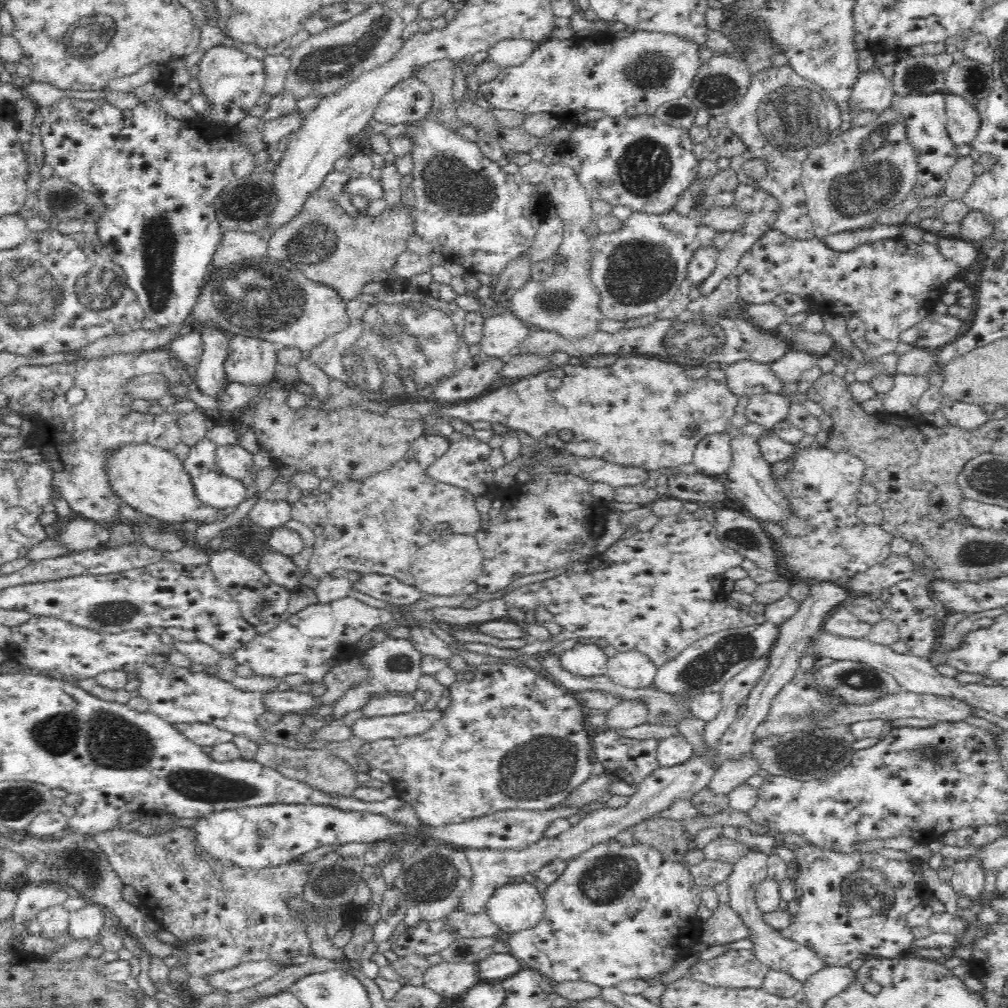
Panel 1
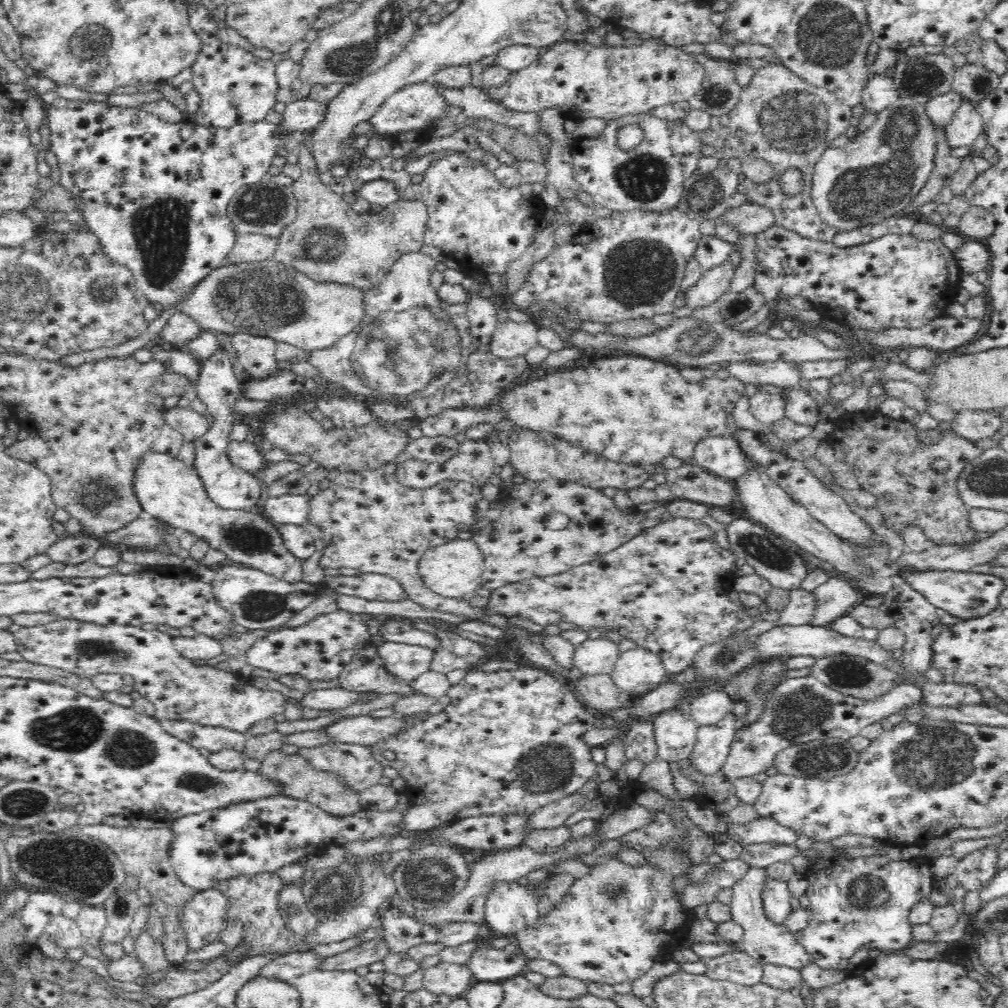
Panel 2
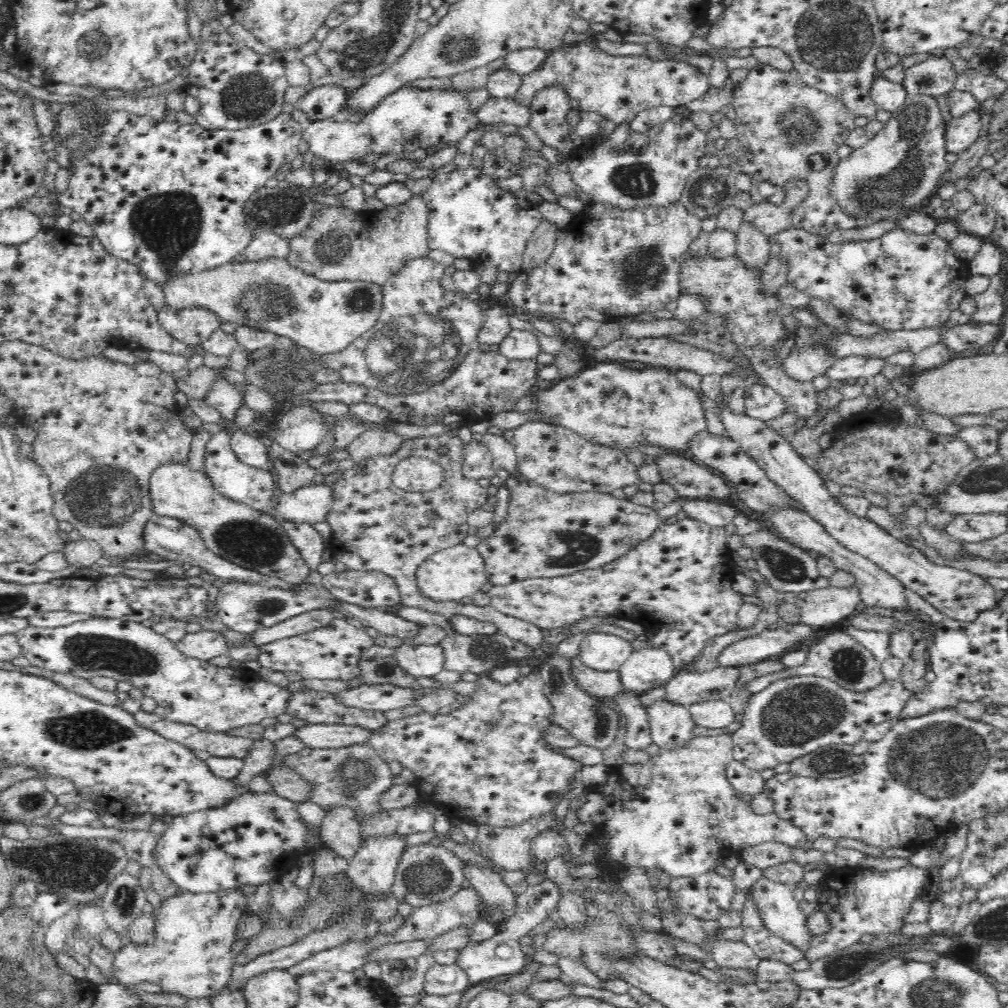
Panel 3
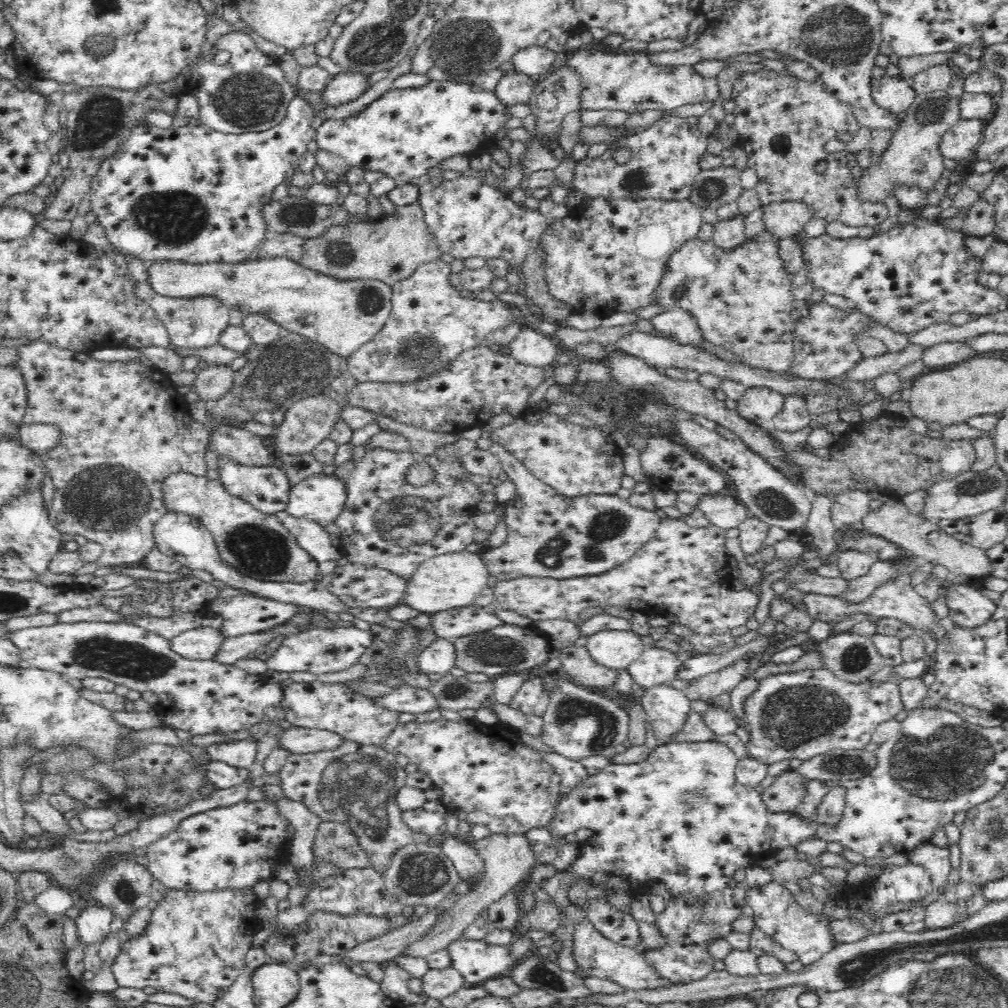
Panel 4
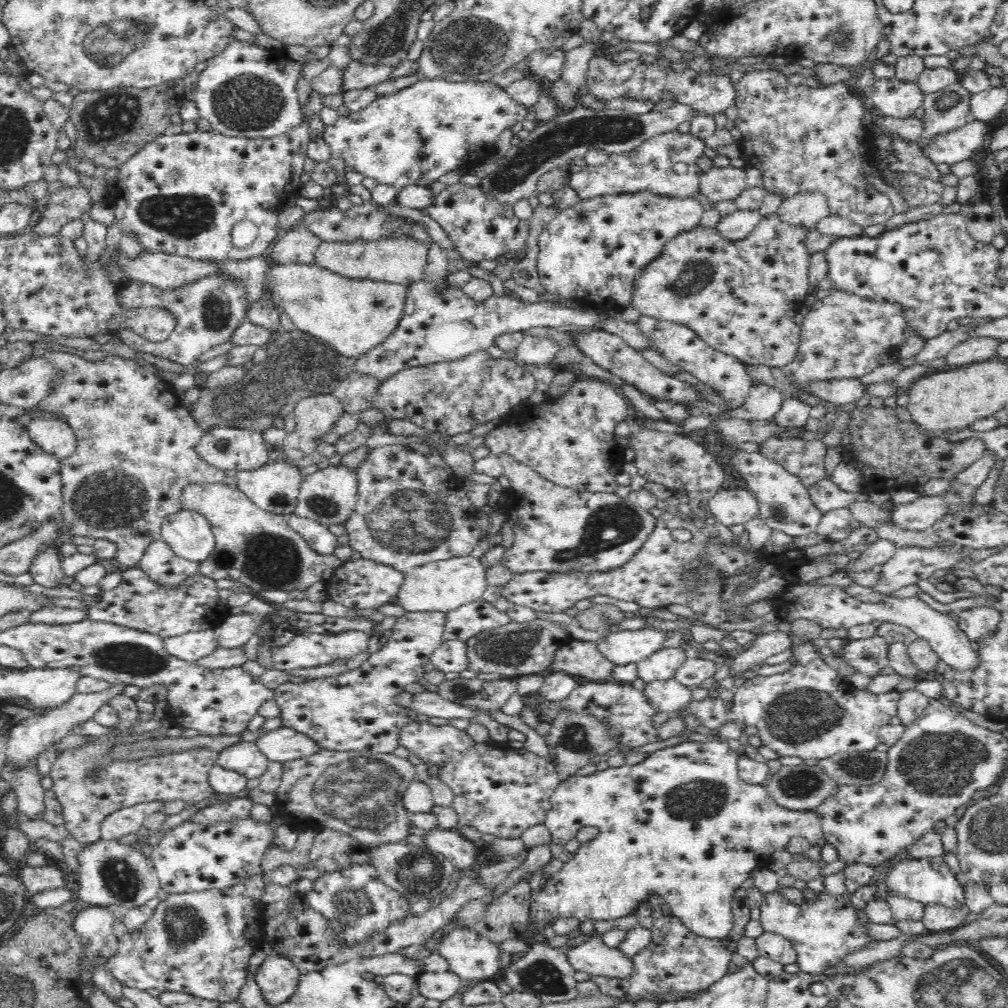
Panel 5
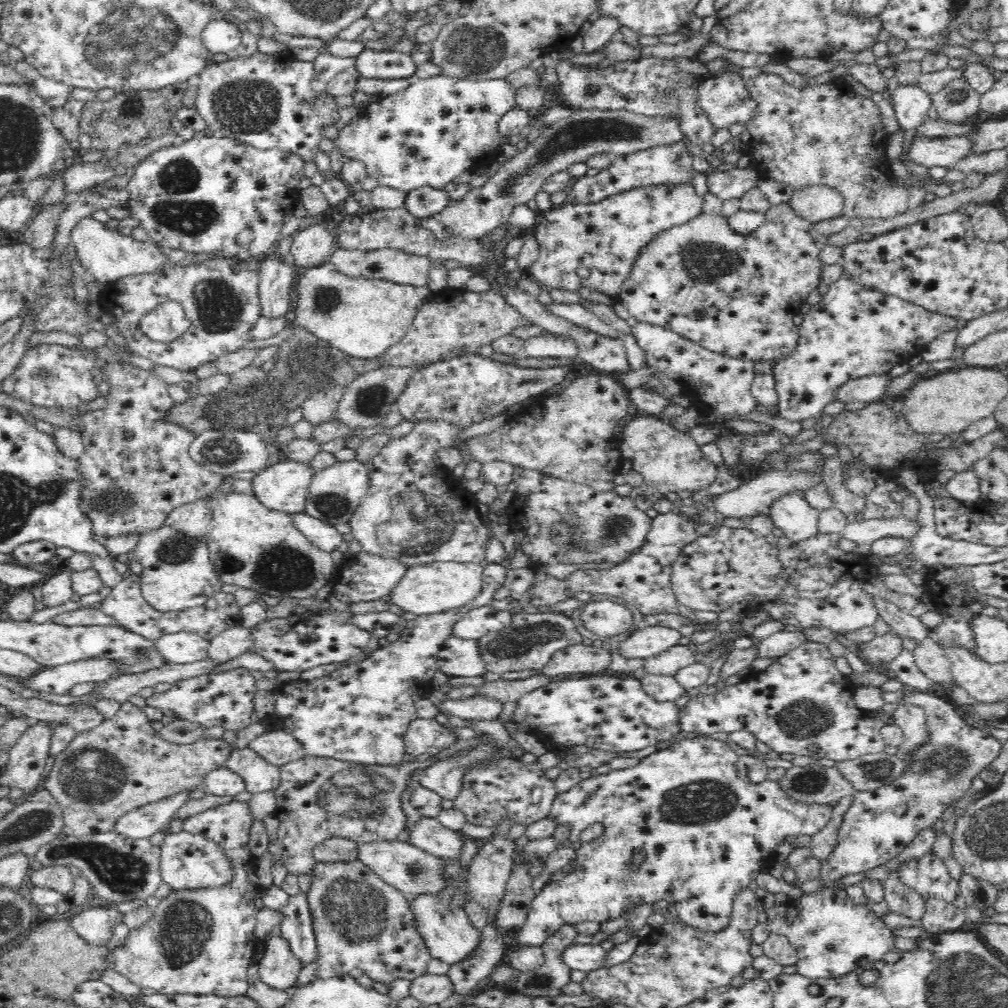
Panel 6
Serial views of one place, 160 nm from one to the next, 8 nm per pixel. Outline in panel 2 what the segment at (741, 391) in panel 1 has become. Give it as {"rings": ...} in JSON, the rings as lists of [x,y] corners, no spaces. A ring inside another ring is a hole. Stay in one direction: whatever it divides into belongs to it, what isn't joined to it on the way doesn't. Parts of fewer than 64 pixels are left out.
{"rings":[[[771,361],[760,364],[750,364],[750,362],[734,362],[727,368],[730,377],[736,379],[738,383],[752,384],[754,387],[770,386],[781,388],[797,387],[800,379],[798,375],[798,365],[783,361]]]}

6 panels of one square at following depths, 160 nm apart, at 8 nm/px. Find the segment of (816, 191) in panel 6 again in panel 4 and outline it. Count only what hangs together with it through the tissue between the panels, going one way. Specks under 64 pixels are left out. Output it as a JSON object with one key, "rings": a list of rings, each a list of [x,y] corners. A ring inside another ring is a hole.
{"rings":[[[784,201],[761,206],[763,224],[774,238],[791,238],[802,232],[811,219],[810,211],[802,202]]]}

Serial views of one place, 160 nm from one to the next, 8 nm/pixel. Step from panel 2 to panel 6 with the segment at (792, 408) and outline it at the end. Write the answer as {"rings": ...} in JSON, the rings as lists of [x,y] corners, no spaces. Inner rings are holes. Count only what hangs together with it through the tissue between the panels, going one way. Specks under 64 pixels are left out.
{"rings":[[[789,203],[778,204],[778,206],[772,206],[765,212],[765,221],[754,232],[742,235],[734,232],[727,223],[727,217],[723,214],[709,214],[700,213],[700,216],[693,218],[690,222],[682,224],[680,226],[674,226],[662,234],[658,234],[640,254],[632,272],[624,286],[622,286],[620,302],[632,317],[639,320],[639,322],[650,322],[655,326],[662,326],[670,328],[680,335],[685,336],[693,342],[698,342],[701,346],[704,346],[707,350],[712,350],[714,353],[722,354],[723,356],[729,356],[732,358],[747,358],[750,361],[764,361],[773,360],[774,362],[782,360],[782,358],[788,358],[788,356],[794,353],[794,350],[799,344],[799,328],[794,324],[792,317],[799,314],[800,306],[803,302],[806,302],[808,295],[812,290],[818,288],[818,284],[821,282],[821,272],[823,269],[822,263],[819,259],[819,252],[826,245],[827,236],[820,234],[815,227],[815,223],[808,222],[796,216],[794,211],[790,208]]]}

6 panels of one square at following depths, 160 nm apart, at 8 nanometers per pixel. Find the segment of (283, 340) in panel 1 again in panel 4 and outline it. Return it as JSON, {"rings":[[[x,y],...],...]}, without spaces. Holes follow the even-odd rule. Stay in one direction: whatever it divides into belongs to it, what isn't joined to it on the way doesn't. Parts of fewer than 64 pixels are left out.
{"rings":[[[286,257],[241,263],[186,264],[158,260],[147,265],[148,282],[164,297],[213,297],[230,312],[264,315],[280,326],[279,337],[298,334],[341,357],[370,342],[386,324],[392,310],[391,286],[376,279],[345,280],[324,276]]]}

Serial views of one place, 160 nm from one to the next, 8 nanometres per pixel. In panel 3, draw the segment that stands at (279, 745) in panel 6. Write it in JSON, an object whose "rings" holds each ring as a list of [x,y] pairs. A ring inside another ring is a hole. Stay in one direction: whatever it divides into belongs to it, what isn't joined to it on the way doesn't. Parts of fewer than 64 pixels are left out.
{"rings":[[[308,723],[294,735],[308,747],[343,747],[368,743],[373,730],[362,725]]]}

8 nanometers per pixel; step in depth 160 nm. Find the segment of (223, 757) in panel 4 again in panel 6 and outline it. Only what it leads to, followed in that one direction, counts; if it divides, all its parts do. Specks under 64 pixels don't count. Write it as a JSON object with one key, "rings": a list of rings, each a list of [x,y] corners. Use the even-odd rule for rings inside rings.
{"rings":[[[248,746],[245,748],[232,748],[223,766],[232,770],[232,772],[244,779],[245,791],[252,795],[258,794],[258,792],[266,792],[266,790],[275,792],[276,788],[280,786],[279,767],[270,764],[262,755]]]}

